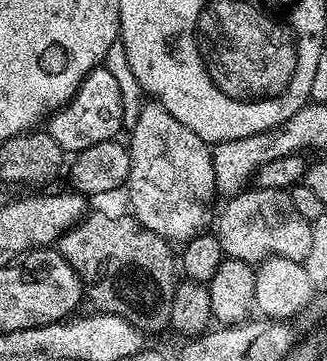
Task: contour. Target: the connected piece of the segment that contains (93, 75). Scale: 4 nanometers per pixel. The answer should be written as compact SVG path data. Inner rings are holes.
M99 67L93 69L76 91L74 98L63 105L48 118L48 132L56 143L60 143L63 154L73 155L84 151L84 147L92 147L92 143L113 141L123 132L123 104L119 84L110 71Z

